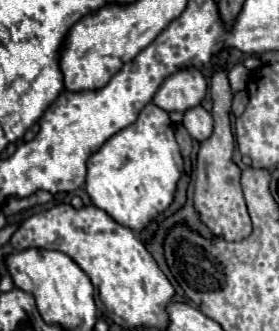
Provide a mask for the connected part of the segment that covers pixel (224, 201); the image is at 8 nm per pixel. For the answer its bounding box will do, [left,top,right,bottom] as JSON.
[195,69,251,241]

